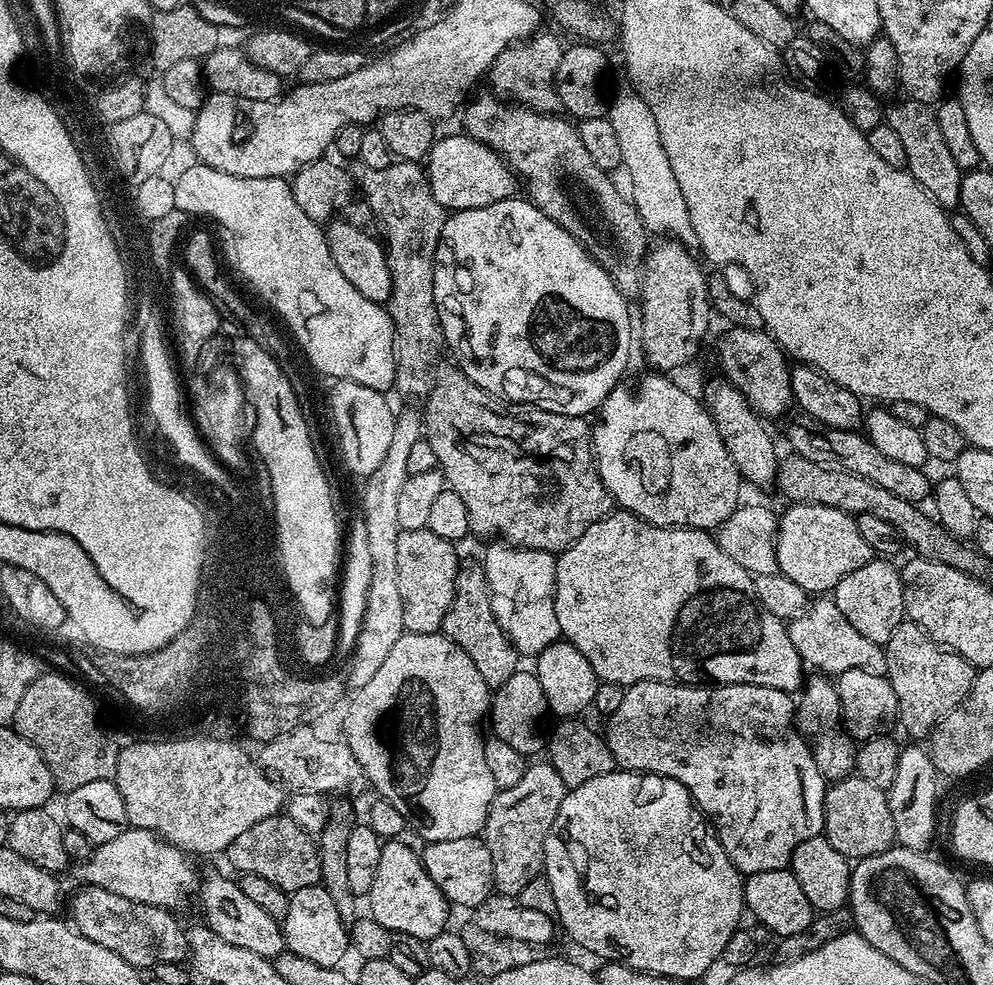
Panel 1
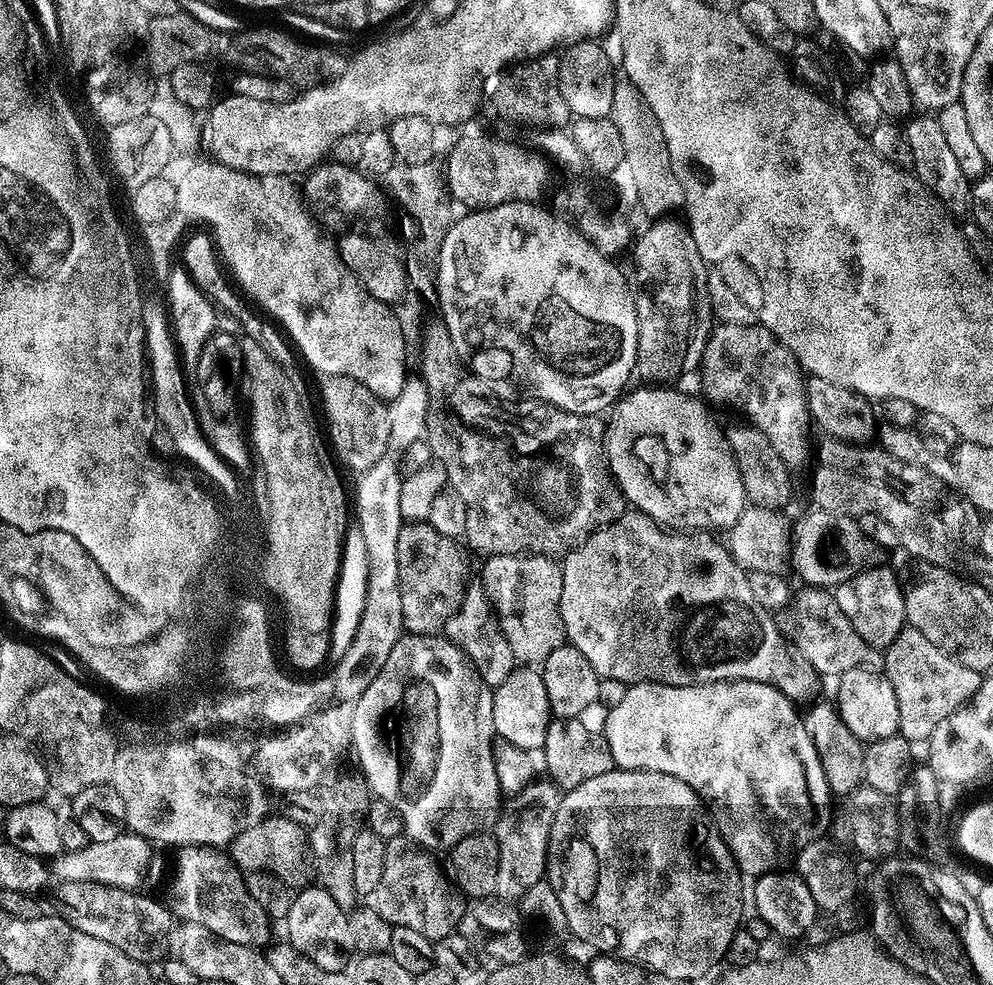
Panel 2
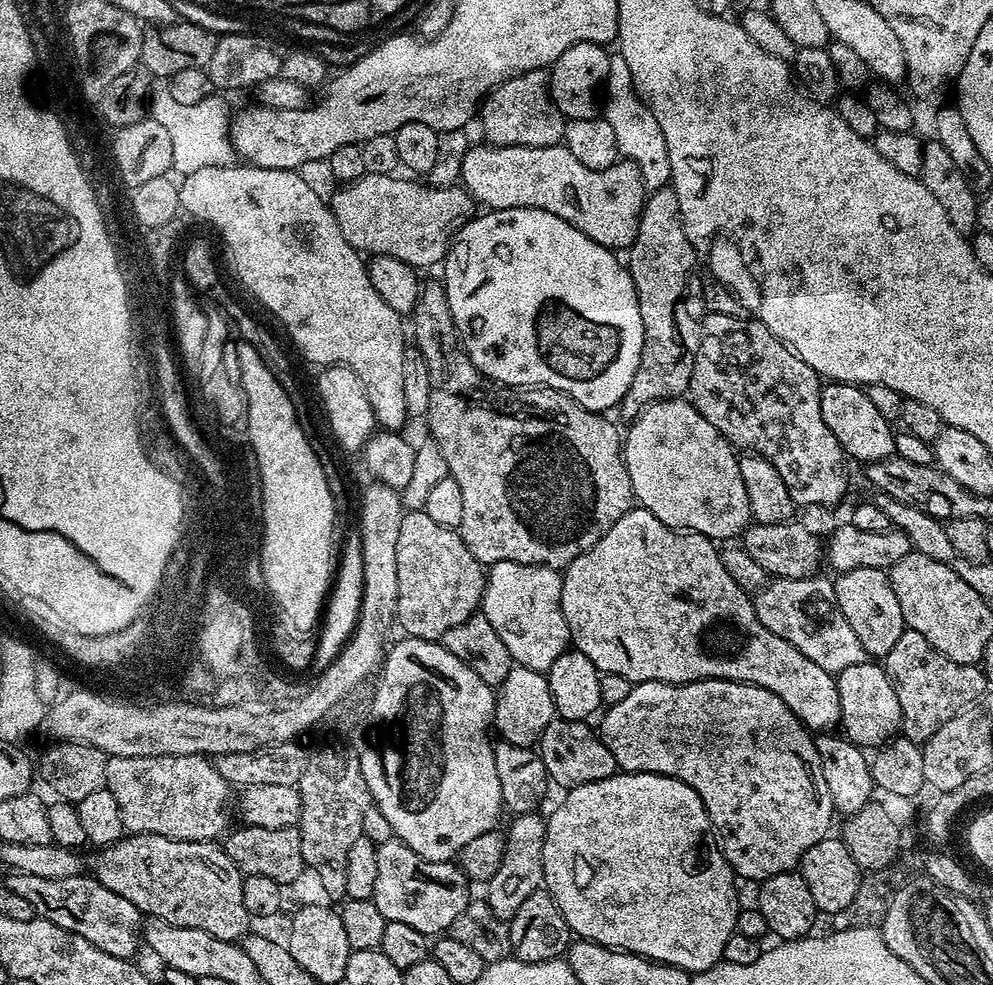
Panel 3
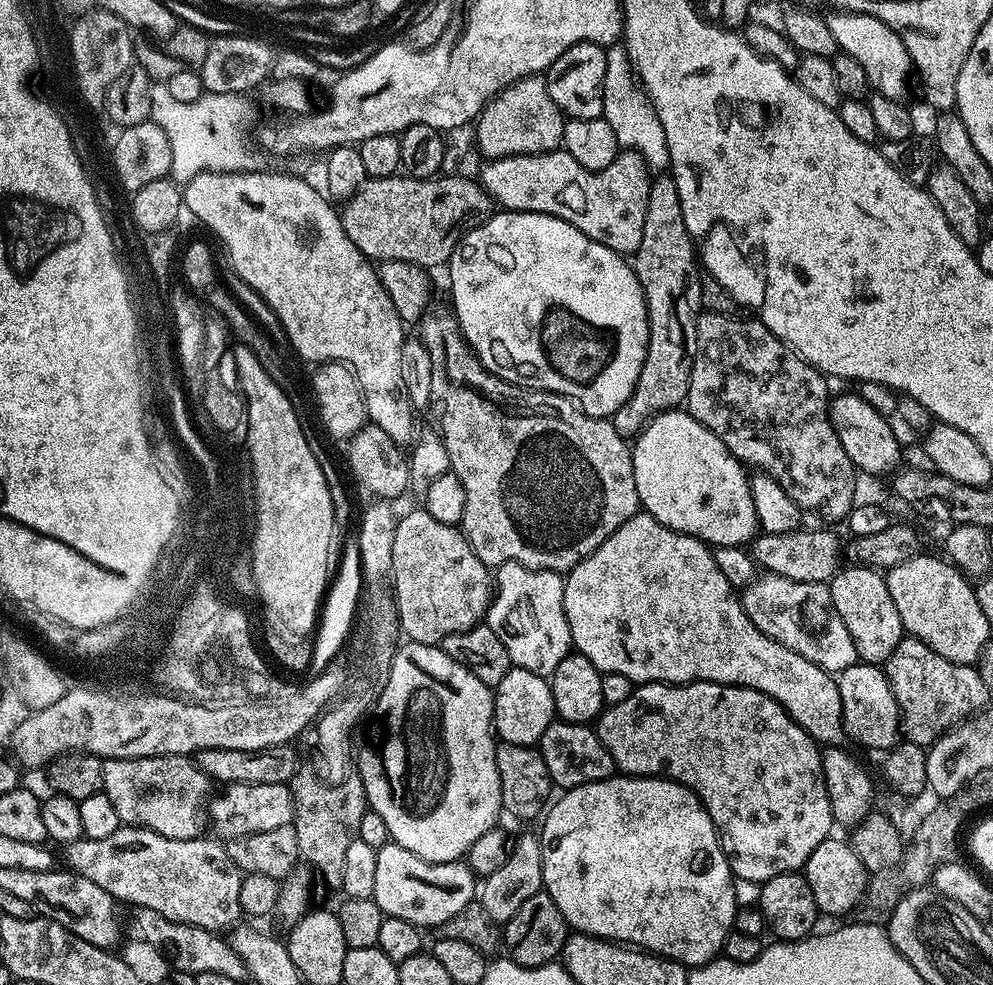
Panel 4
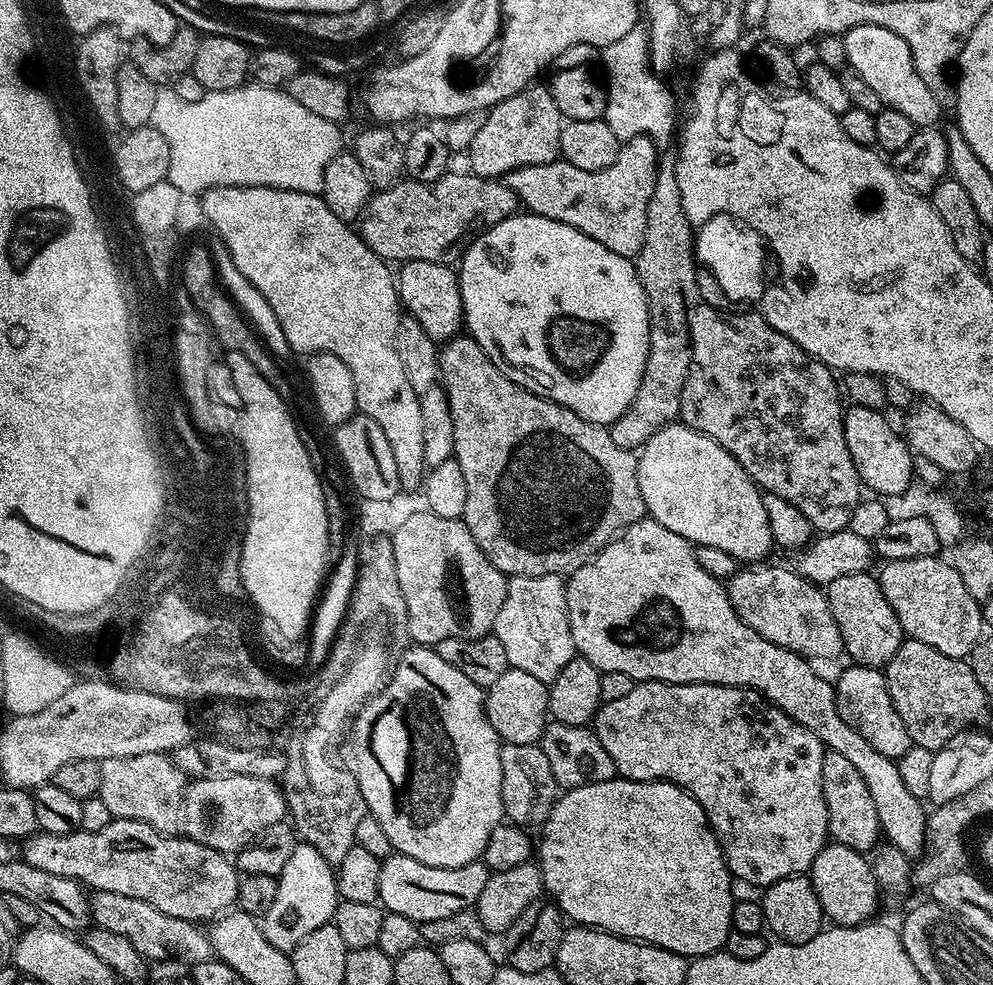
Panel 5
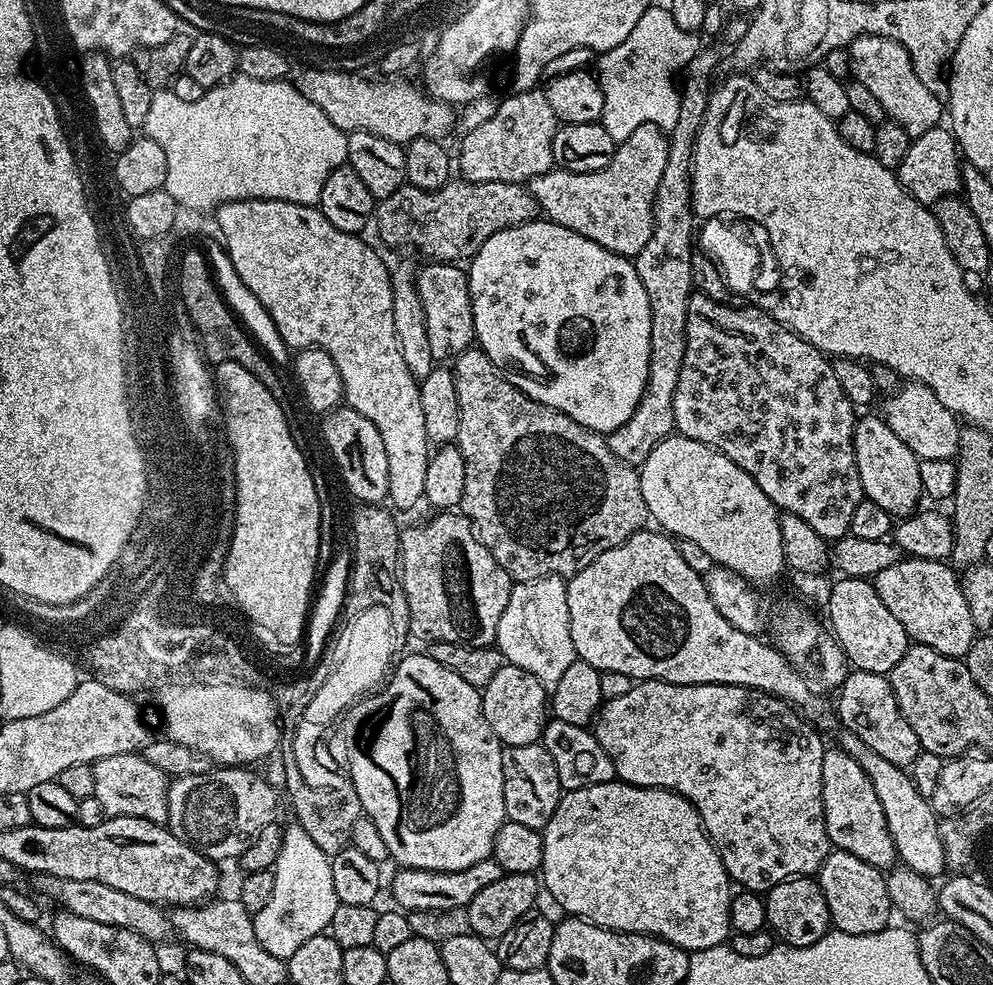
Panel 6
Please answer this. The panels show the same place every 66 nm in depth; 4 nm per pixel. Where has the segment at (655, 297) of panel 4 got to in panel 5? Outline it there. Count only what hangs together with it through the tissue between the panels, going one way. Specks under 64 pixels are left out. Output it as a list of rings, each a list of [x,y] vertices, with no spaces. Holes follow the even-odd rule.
[[[669,146],[659,153],[654,191],[650,206],[646,206],[646,238],[642,250],[634,257],[636,273],[648,303],[650,322],[650,350],[646,370],[638,386],[638,394],[630,406],[608,428],[610,438],[623,448],[639,450],[658,430],[673,423],[680,415],[682,390],[692,365],[692,335],[688,313],[700,300],[696,270],[698,261],[694,247],[694,225],[682,210],[682,190],[676,173],[677,149]]]

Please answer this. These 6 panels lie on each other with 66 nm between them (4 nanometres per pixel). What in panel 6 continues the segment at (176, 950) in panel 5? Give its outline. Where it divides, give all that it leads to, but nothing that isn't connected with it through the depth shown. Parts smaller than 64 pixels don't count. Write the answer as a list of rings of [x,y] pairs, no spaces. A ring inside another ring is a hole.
[[[37,875],[35,877],[36,888],[44,896],[57,900],[65,912],[78,914],[78,918],[91,918],[93,922],[103,922],[105,926],[122,926],[122,930],[134,930],[142,938],[153,942],[161,942],[170,936],[170,920],[164,916],[159,907],[142,898],[134,898],[134,894],[126,894],[122,890],[114,890],[114,886],[105,886],[102,882],[86,882],[83,878],[54,878],[53,876]]]

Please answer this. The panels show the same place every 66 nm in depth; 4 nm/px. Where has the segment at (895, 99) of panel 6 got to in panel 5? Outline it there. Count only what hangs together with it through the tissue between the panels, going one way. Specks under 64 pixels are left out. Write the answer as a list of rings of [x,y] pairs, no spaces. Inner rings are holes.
[[[859,24],[843,33],[842,39],[846,46],[848,67],[862,74],[864,81],[874,89],[874,94],[878,94],[883,107],[898,110],[898,114],[906,114],[906,118],[918,126],[937,123],[936,119],[942,115],[940,103],[934,94],[930,94],[926,82],[922,82],[910,46],[898,38],[894,30],[886,30],[877,24]]]

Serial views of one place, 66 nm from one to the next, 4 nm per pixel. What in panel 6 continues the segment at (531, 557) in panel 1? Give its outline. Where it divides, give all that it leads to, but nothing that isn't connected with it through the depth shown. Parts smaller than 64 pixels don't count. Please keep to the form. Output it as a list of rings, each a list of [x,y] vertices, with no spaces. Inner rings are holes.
[[[543,576],[537,580],[521,580],[513,583],[510,602],[506,602],[506,610],[502,610],[502,618],[498,618],[495,647],[500,649],[505,661],[522,670],[526,674],[534,674],[538,682],[551,690],[571,664],[578,659],[574,650],[574,638],[570,638],[570,606],[566,606],[568,586],[563,576]]]

